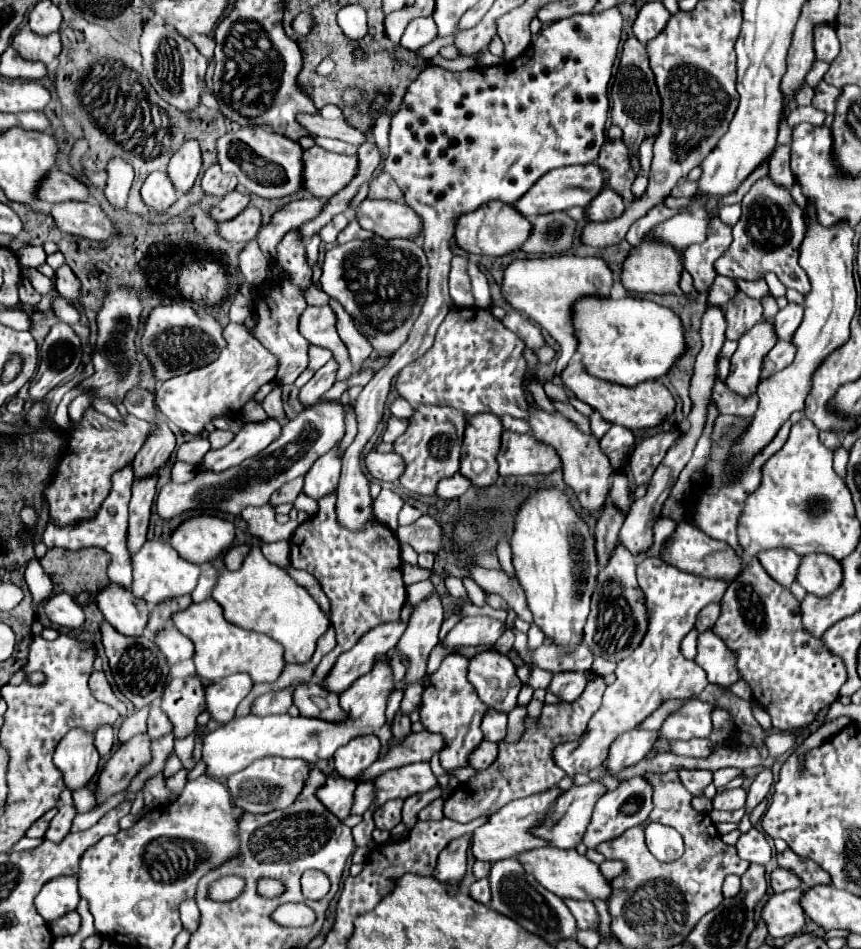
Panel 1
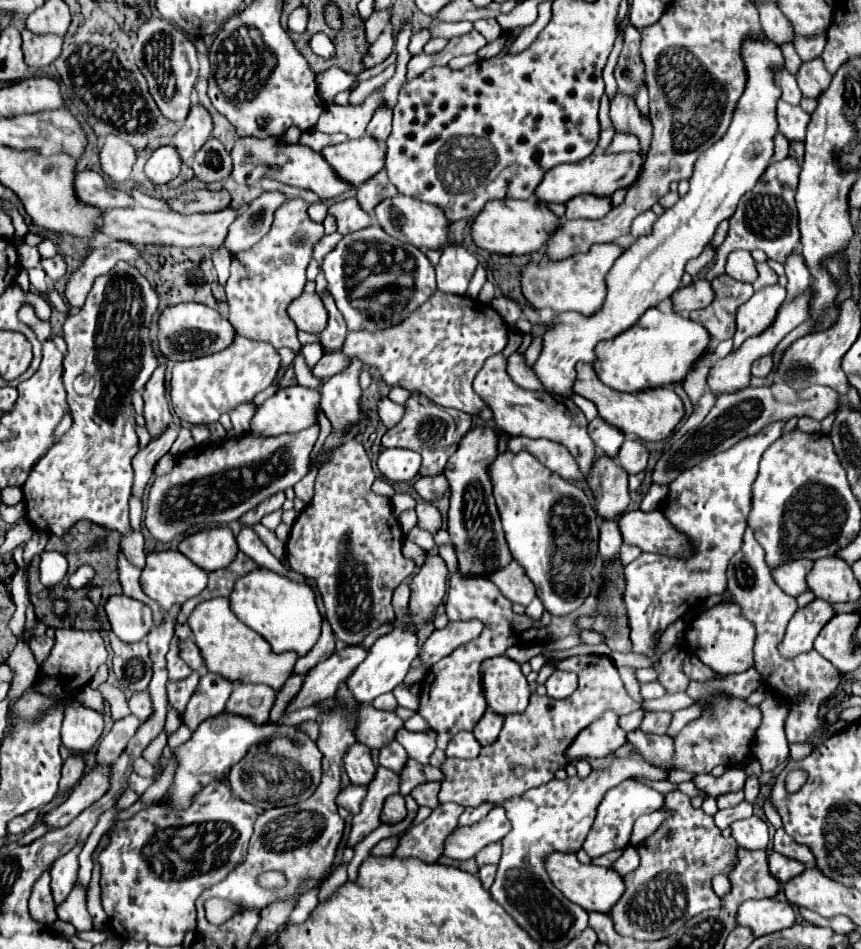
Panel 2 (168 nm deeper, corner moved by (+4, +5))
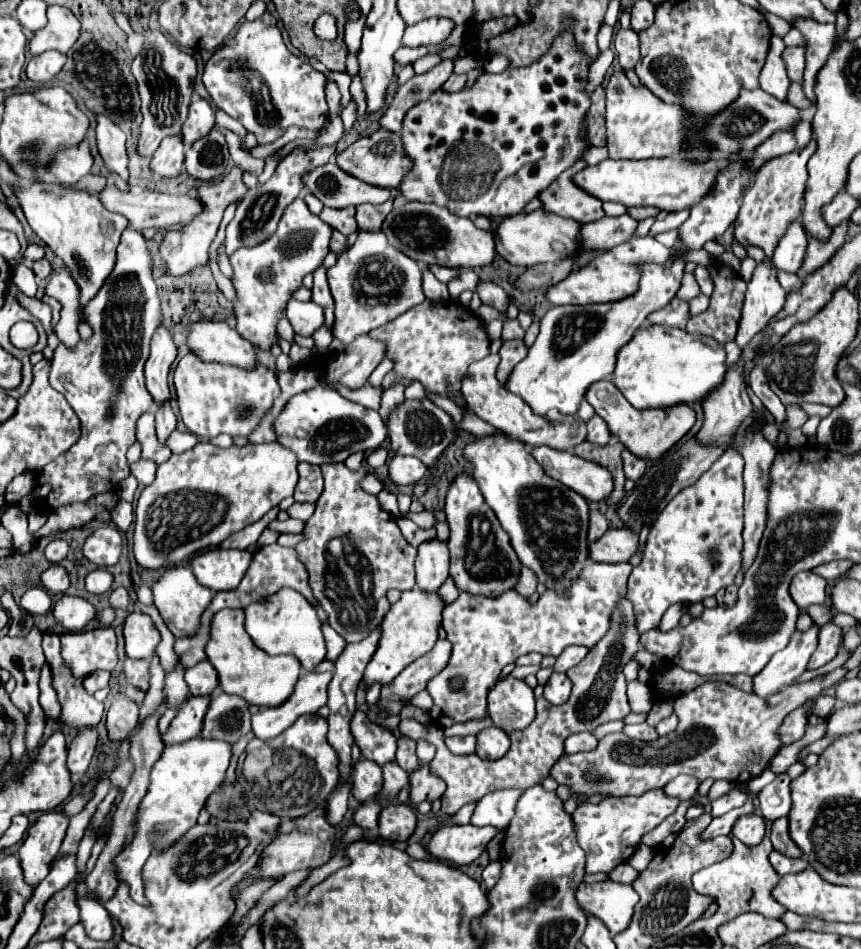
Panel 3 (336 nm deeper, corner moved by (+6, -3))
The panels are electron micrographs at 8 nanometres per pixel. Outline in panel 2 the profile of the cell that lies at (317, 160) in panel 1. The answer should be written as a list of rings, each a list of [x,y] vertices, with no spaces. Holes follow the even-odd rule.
[[[367,134],[359,140],[327,146],[321,150],[321,156],[335,174],[351,186],[361,186],[383,168],[383,144],[375,142],[375,138],[367,138]]]

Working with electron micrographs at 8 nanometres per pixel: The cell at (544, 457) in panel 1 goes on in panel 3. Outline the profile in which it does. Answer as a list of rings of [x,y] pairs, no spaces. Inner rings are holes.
[[[537,446],[533,456],[537,456],[537,462],[551,478],[557,478],[591,502],[601,502],[613,492],[613,478],[609,470],[597,462],[549,446]]]

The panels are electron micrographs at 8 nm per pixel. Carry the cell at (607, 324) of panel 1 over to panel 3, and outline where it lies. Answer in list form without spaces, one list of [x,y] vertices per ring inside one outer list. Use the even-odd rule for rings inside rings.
[[[641,326],[633,342],[625,344],[617,354],[615,384],[625,398],[639,410],[671,408],[677,404],[693,404],[707,398],[725,380],[725,350],[713,338],[689,334],[667,326]]]

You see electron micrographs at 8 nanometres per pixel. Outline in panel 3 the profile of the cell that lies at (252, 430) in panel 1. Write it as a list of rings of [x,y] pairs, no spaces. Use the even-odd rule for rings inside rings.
[[[315,386],[307,392],[293,396],[289,400],[289,406],[285,406],[285,412],[281,412],[281,418],[277,418],[275,430],[279,442],[293,450],[301,462],[317,466],[345,462],[351,454],[359,450],[373,452],[381,448],[389,436],[389,430],[377,410],[355,404],[327,386]]]

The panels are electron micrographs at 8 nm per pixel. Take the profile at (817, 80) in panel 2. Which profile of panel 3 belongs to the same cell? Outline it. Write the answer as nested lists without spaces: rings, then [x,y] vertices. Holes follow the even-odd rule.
[[[793,46],[793,48],[785,48],[783,54],[781,54],[783,62],[785,62],[785,68],[787,68],[787,74],[789,74],[789,80],[793,82],[799,82],[801,84],[801,78],[803,78],[803,68],[805,68],[805,50],[801,46]]]

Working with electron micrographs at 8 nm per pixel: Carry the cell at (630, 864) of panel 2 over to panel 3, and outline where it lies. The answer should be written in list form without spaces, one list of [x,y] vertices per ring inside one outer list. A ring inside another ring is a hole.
[[[641,844],[641,846],[637,848],[637,854],[633,854],[633,858],[629,858],[629,864],[631,864],[635,870],[643,872],[643,870],[647,868],[647,864],[653,860],[653,856],[655,856],[655,848]]]

